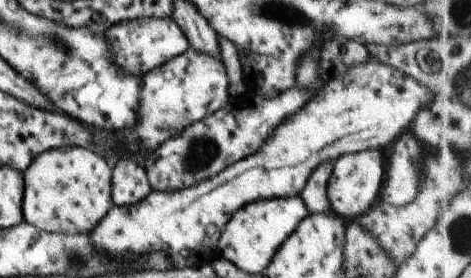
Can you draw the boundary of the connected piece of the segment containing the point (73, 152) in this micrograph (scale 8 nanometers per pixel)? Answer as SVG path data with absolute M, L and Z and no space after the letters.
M60 147L40 153L23 172L22 212L25 223L41 231L91 233L114 206L112 166L91 148Z

